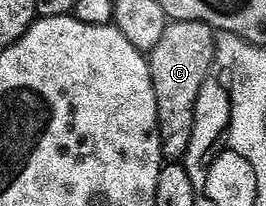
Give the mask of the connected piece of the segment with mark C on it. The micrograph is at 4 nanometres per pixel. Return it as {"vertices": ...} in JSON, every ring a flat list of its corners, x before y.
{"vertices":[[176,20,168,23,165,38,149,54,164,161,179,162,186,157,193,138,197,98,215,66,216,43,216,29,208,24]]}

